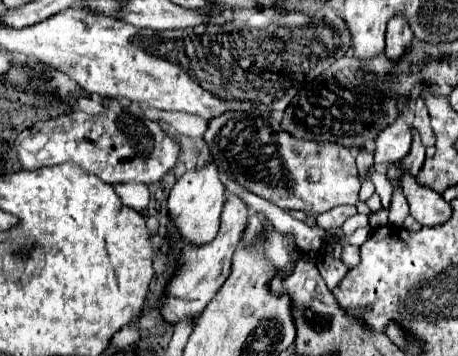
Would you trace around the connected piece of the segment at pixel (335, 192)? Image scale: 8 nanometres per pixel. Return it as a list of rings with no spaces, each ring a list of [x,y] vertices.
[[[225,112],[209,120],[205,142],[211,150],[211,156],[219,168],[231,174],[231,178],[239,180],[253,194],[277,204],[283,210],[303,210],[303,212],[327,212],[339,204],[357,204],[359,202],[359,174],[355,166],[355,158],[347,148],[337,142],[315,142],[315,140],[299,140],[287,130],[281,128],[281,122],[275,120],[269,112]]]

